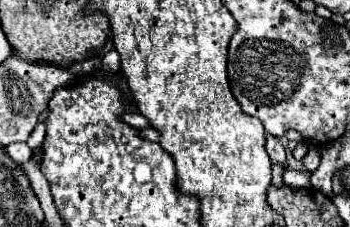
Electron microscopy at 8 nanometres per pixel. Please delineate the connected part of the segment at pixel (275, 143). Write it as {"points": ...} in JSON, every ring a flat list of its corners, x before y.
{"points":[[266,135,266,151,274,163,286,165,286,147,282,145,282,141,278,137]]}

